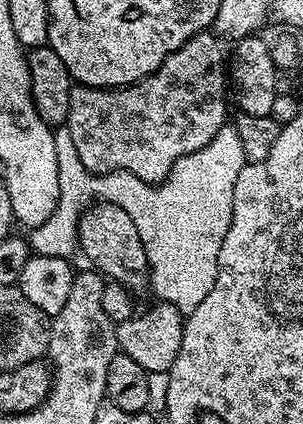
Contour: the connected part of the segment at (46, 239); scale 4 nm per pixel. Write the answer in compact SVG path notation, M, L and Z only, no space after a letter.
M234 126L220 128L218 134L214 134L214 138L206 142L206 146L202 146L202 150L194 150L178 158L168 177L155 187L144 184L137 176L127 174L121 175L119 179L115 175L104 174L97 179L95 175L89 173L86 166L82 166L82 158L78 158L78 149L74 147L74 138L70 138L68 127L57 127L54 133L60 197L49 217L38 227L31 229L31 251L38 256L71 257L71 252L75 253L78 248L76 235L81 215L86 207L84 192L96 192L101 188L108 195L105 197L112 198L120 188L121 196L118 197L118 203L126 210L126 214L130 214L134 226L138 226L138 234L142 238L142 246L148 259L148 271L155 279L157 276L158 279L164 280L162 300L172 303L183 314L193 312L202 303L202 298L206 298L206 294L214 290L214 278L218 274L218 250L222 250L222 238L226 238L226 230L232 221L234 182L238 182L238 174L246 163L242 142L238 142L236 128Z

